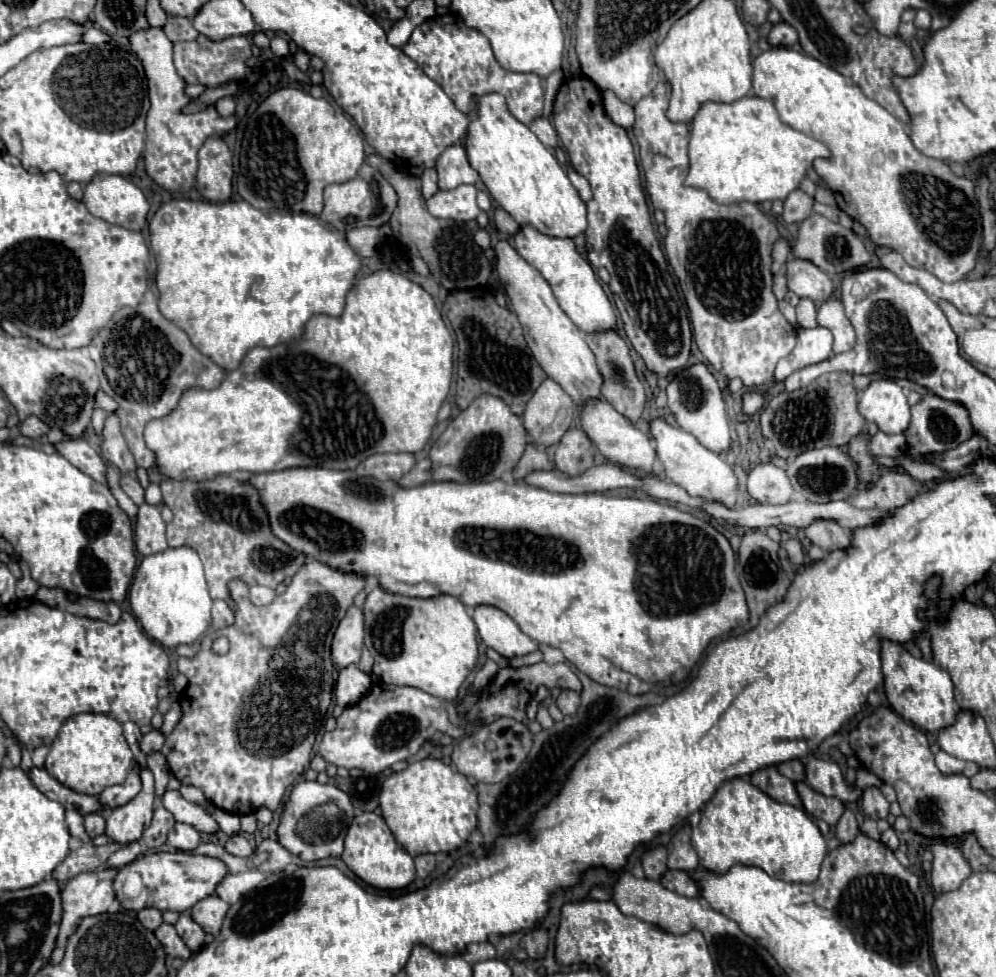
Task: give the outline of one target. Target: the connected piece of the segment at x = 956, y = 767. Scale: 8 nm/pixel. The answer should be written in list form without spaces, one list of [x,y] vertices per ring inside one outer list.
[[[943,750],[935,754],[935,764],[943,774],[965,774],[967,778],[971,778],[973,774],[979,772],[979,766],[975,766],[973,762],[959,760],[959,758],[943,752]]]

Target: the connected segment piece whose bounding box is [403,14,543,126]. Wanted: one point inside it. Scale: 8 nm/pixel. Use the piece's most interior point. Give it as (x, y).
(459, 58)

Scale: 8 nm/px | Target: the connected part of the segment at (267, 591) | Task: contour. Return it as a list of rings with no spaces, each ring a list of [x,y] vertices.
[[[253,586],[251,592],[249,592],[249,596],[251,596],[251,602],[253,602],[253,604],[263,606],[263,604],[273,602],[277,594],[275,594],[275,590],[269,588],[269,586]]]

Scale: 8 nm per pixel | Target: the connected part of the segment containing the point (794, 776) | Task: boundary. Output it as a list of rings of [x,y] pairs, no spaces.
[[[791,760],[791,762],[783,762],[777,766],[777,770],[787,776],[793,782],[803,782],[805,780],[805,766],[801,760]]]

